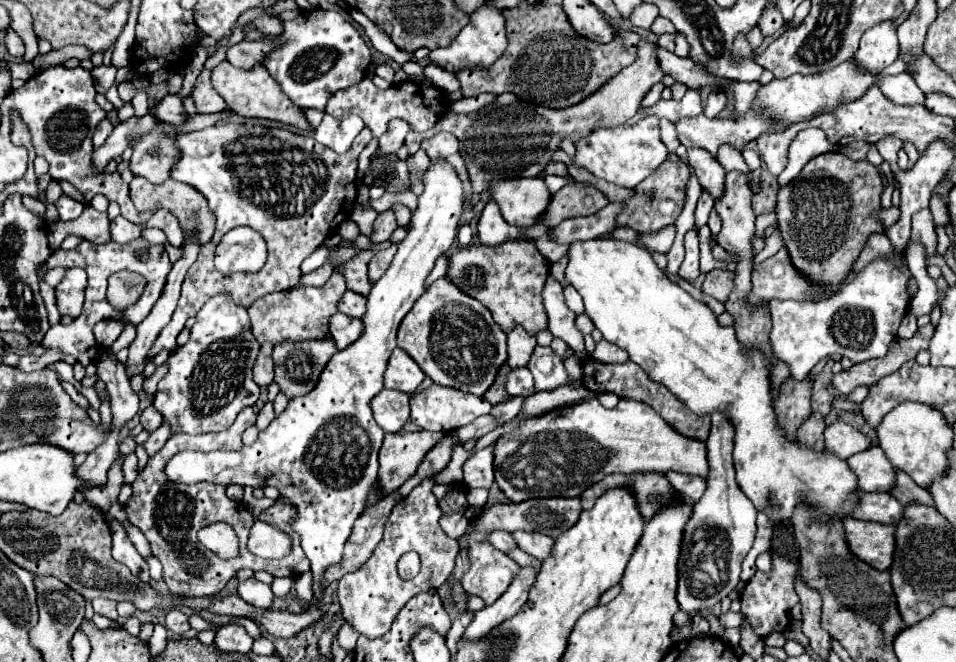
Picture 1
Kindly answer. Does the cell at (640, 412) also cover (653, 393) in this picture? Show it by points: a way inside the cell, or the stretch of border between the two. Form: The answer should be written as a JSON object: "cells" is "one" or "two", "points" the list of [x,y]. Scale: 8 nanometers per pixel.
{"cells":"two","points":[[621,398],[635,399],[636,401],[647,403],[673,430],[678,431],[684,437],[705,442]]}

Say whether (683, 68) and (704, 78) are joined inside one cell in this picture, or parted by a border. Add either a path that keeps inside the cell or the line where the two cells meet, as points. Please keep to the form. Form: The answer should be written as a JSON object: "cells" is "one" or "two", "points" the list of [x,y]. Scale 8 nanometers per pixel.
{"cells":"one","points":[[692,76]]}

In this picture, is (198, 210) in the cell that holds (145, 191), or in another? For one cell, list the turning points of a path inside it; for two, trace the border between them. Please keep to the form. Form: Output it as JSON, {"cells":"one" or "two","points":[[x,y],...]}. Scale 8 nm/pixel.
{"cells":"one","points":[[170,204]]}

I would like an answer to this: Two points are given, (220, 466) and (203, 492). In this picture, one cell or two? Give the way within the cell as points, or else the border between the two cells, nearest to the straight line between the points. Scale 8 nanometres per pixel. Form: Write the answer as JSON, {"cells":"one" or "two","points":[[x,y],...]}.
{"cells":"two","points":[[225,488],[223,485],[206,482],[201,482],[193,485],[186,485],[170,481],[167,477]]}

